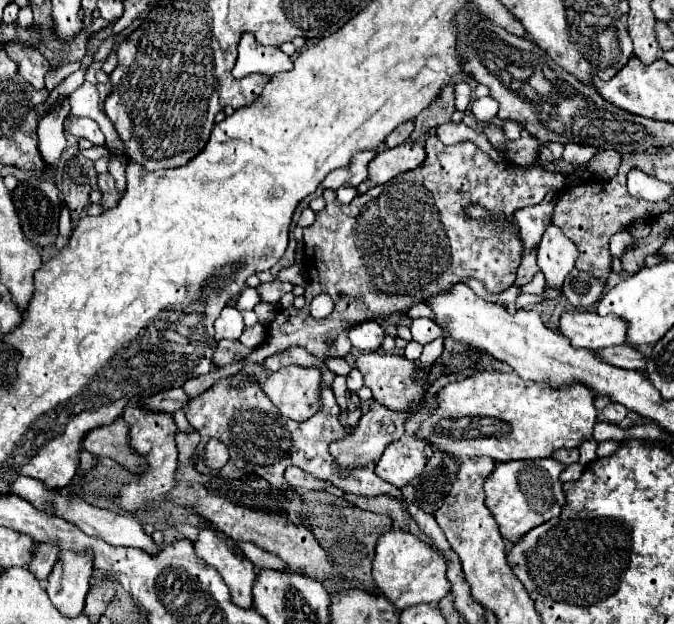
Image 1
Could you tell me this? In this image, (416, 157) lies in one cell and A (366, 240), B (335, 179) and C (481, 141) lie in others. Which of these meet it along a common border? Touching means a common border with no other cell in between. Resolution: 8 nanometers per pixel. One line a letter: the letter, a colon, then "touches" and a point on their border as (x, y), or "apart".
A: touches (401, 173)
B: touches (367, 167)
C: apart

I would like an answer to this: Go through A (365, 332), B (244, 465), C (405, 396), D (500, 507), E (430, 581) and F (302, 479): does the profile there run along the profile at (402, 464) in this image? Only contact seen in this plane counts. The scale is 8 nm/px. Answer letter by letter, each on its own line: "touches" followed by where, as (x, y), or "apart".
A: apart
B: touches (383, 479)
C: apart
D: apart
E: apart
F: apart

